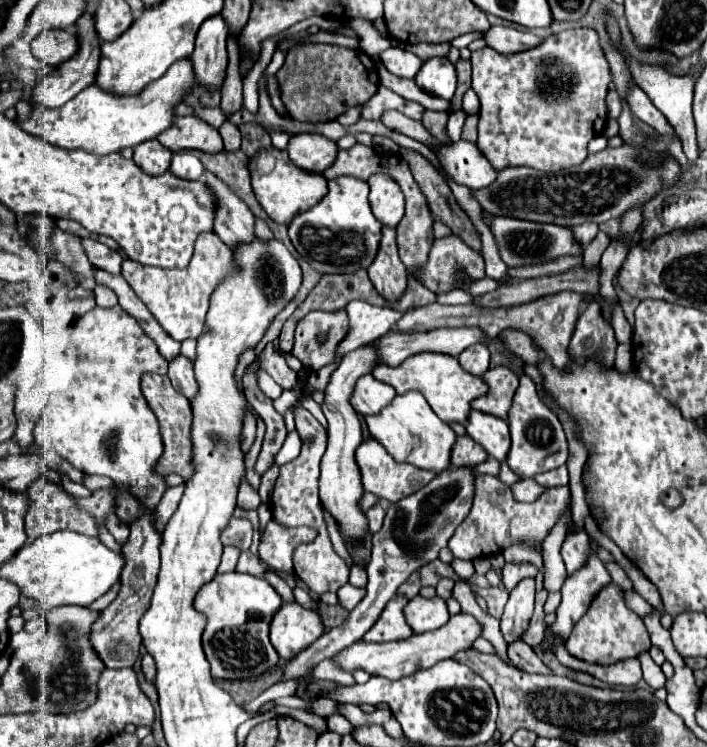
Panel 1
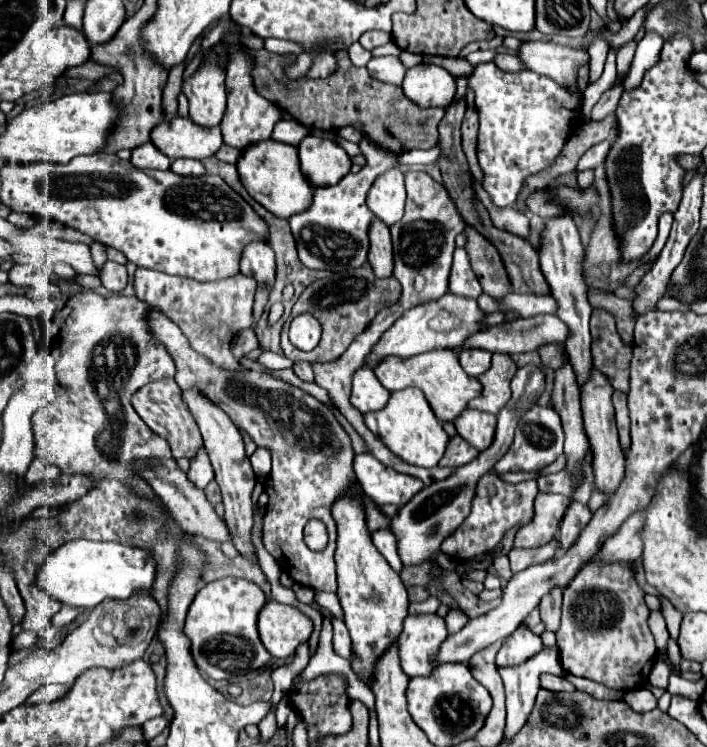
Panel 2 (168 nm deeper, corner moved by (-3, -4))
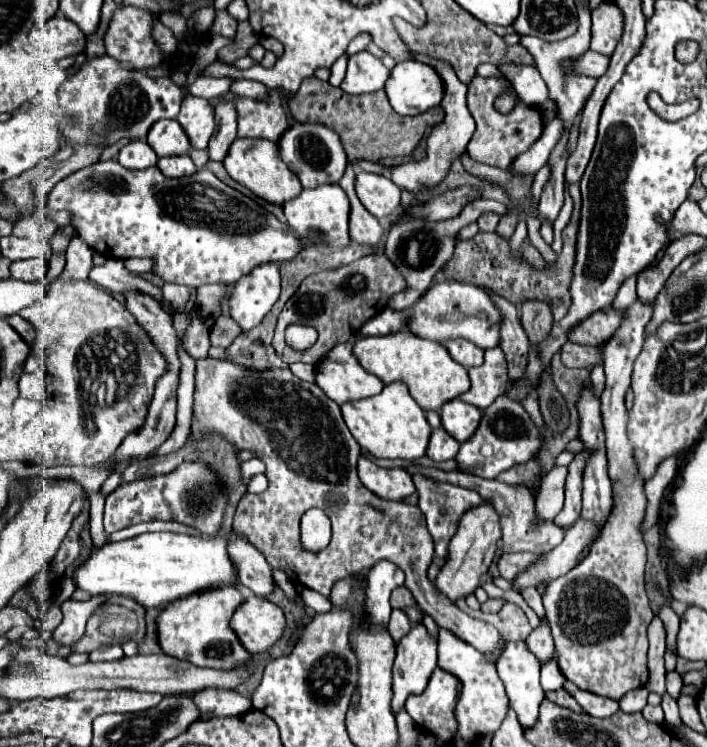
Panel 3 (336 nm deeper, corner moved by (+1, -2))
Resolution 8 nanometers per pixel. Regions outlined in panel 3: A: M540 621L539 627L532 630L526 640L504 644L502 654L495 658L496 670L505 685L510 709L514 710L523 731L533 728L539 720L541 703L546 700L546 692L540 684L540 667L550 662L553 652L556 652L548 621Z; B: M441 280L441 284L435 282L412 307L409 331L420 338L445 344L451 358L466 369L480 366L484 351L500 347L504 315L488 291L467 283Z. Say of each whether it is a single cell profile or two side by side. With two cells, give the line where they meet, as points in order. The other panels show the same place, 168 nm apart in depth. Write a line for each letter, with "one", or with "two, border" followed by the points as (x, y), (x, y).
A: two, border (524, 640), (528, 650), (538, 660), (540, 666)
B: two, border (445, 344), (451, 338), (465, 338), (484, 350)

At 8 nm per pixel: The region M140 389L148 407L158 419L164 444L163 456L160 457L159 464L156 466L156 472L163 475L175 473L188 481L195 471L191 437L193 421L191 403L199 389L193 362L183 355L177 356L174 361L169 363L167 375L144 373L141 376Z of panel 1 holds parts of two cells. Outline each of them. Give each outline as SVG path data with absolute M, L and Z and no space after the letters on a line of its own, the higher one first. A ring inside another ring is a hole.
M183 355L177 356L174 361L169 363L167 371L169 382L172 387L185 396L189 403L196 397L198 392L198 382L195 378L193 362Z
M144 373L141 376L140 389L148 407L153 415L158 419L159 428L164 444L163 456L160 457L159 464L156 466L156 472L159 474L178 474L185 481L188 481L194 474L193 466L193 444L191 437L191 426L193 421L193 412L191 403L185 396L180 395L171 382L168 375L156 373Z

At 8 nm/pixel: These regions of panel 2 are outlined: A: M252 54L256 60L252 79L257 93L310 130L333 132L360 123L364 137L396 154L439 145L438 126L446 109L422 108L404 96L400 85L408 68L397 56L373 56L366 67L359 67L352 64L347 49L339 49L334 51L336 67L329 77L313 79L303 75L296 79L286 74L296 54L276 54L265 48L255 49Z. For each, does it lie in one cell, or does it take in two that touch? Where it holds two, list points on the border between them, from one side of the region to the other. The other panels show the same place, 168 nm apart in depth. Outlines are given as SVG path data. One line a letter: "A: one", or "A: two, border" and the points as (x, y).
A: two, border (366, 67), (375, 78), (383, 82), (399, 85)

